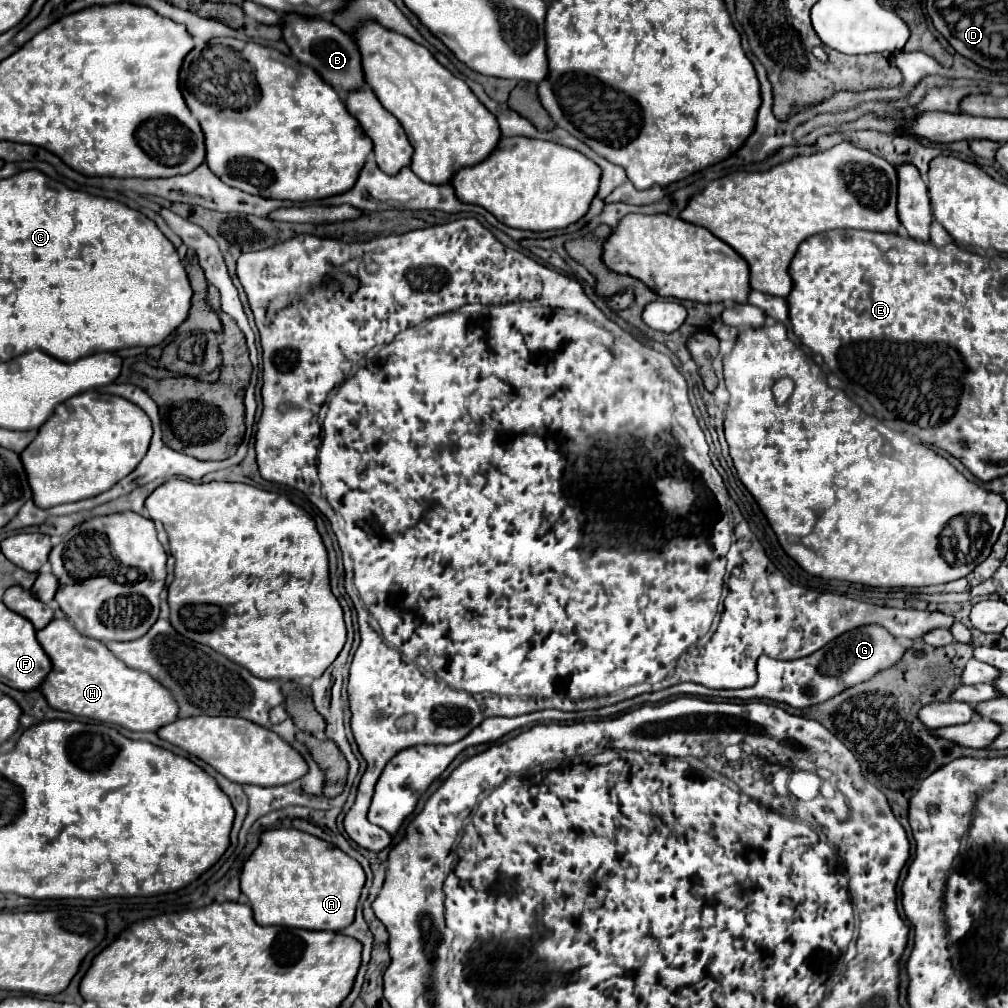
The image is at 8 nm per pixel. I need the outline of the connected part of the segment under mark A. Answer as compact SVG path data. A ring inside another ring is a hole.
M267 830L261 834L259 846L247 858L241 872L241 892L249 898L253 918L259 926L289 926L305 930L331 930L347 928L355 918L355 908L365 884L365 872L357 860L347 856L337 846L299 830Z

